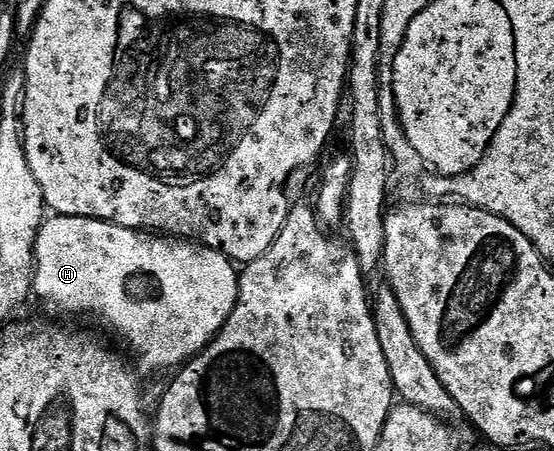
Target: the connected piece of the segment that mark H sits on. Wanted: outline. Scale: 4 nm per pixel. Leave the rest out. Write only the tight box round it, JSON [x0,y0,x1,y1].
[33,215,239,373]

